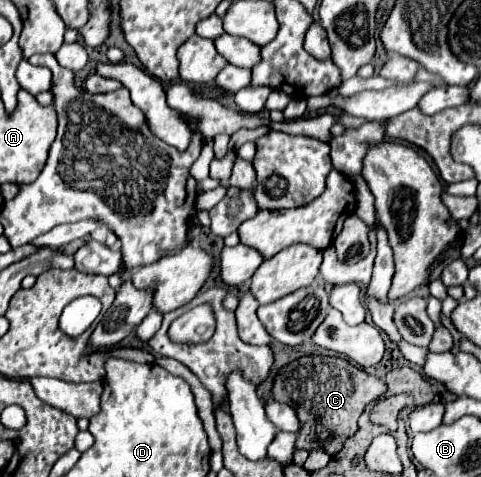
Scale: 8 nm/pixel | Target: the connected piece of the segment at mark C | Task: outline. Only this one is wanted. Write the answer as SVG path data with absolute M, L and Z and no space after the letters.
M306 355L288 365L284 365L272 385L272 395L278 401L288 403L302 427L298 429L296 449L326 449L330 455L336 455L344 441L358 431L358 417L364 407L378 399L386 391L386 383L366 371L358 369L342 357L324 357L324 355Z

